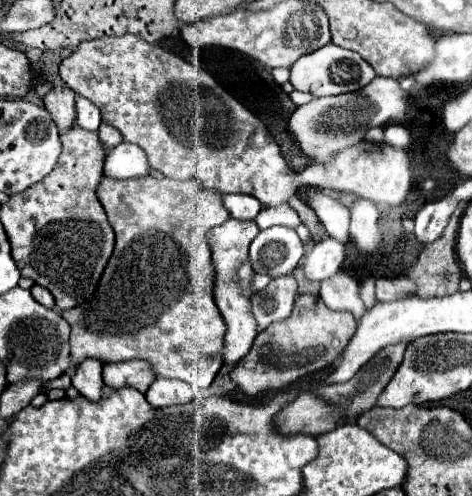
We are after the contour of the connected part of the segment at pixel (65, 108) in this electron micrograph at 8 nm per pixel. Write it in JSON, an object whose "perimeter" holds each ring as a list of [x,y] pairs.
{"perimeter":[[[66,85],[52,87],[44,97],[44,107],[52,115],[52,119],[60,131],[66,131],[68,127],[74,125],[74,119],[76,119],[74,97],[76,97],[74,91]]]}

